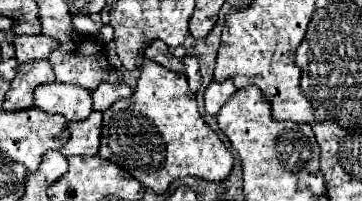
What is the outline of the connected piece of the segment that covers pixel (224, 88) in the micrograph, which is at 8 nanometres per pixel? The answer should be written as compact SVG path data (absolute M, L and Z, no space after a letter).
M212 80L210 86L204 92L204 108L208 114L218 114L218 110L224 106L224 102L236 92L234 84L230 80L216 82Z

